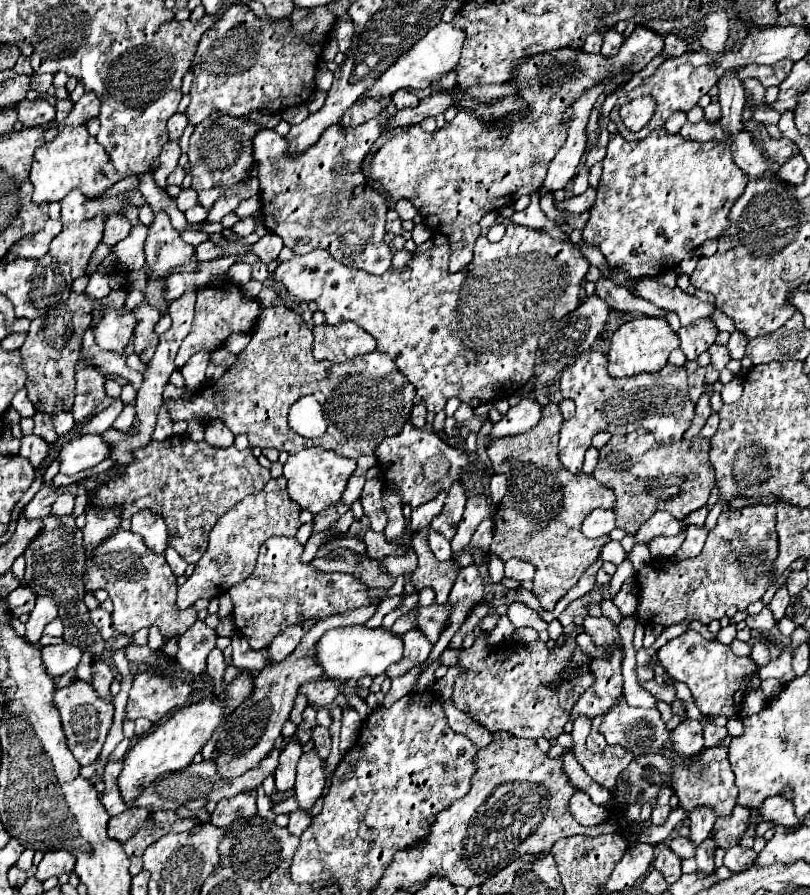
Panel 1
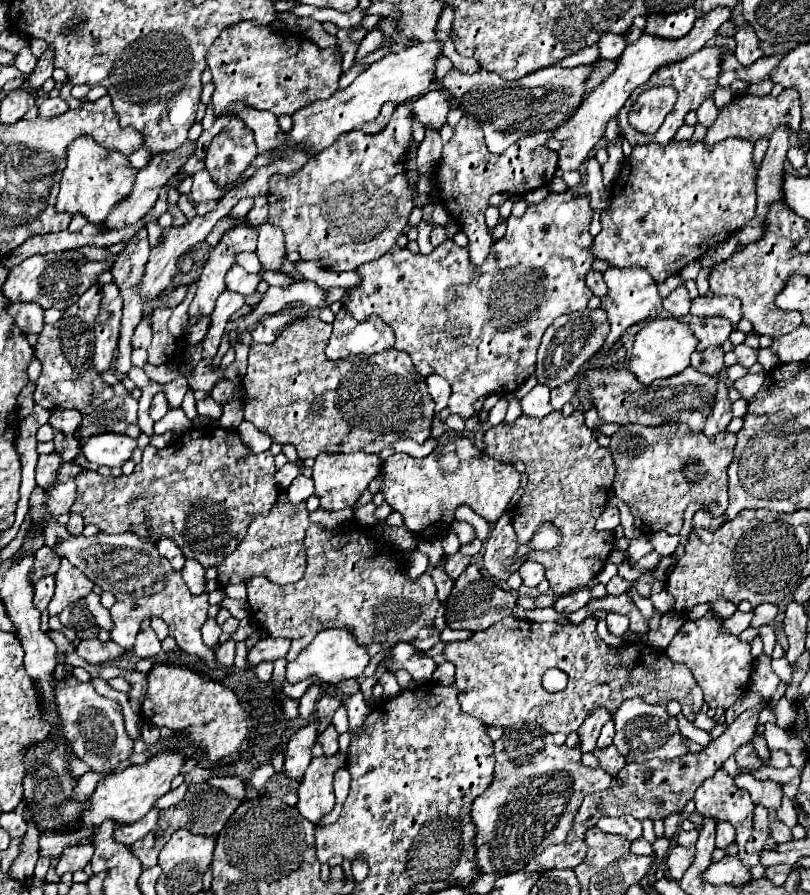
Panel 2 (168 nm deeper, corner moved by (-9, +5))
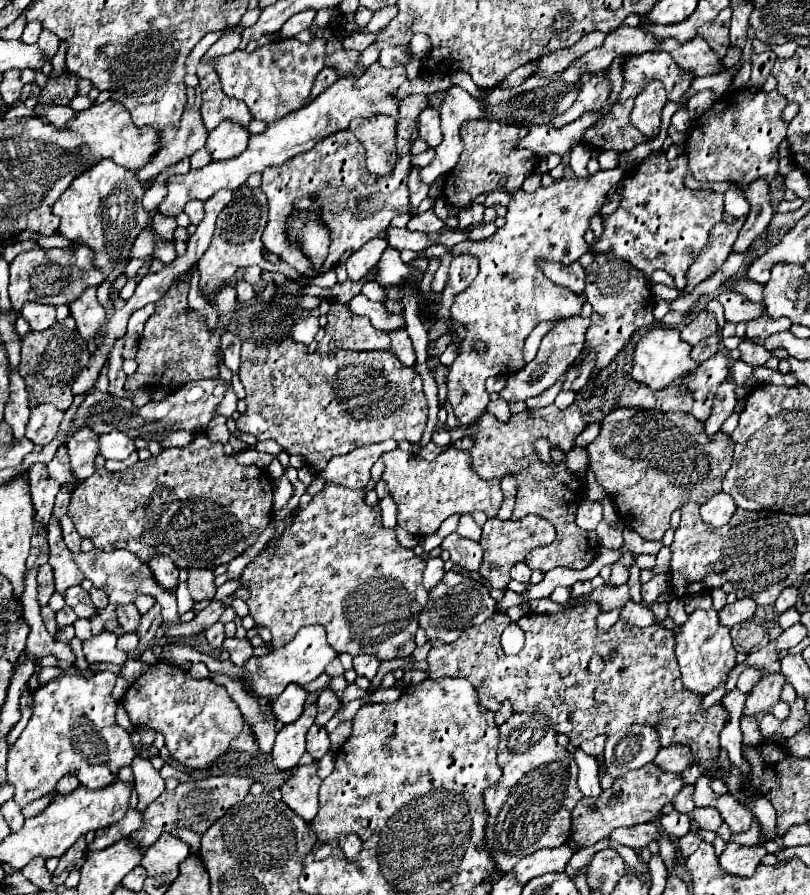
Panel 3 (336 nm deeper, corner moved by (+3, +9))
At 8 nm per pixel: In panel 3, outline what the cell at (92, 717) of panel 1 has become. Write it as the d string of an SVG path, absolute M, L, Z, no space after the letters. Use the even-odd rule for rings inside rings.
M109 670L91 678L67 674L35 690L33 718L9 748L7 760L7 782L15 786L19 806L49 794L67 774L77 776L85 788L105 788L117 780L123 766L131 764L135 758L131 736L115 724L117 702L111 696L115 680L117 676Z

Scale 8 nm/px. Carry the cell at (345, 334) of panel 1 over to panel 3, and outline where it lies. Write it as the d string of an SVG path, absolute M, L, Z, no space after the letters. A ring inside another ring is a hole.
M331 304L325 336L319 342L317 352L331 352L335 348L355 352L389 350L389 332L375 330L369 318L353 314L347 306Z

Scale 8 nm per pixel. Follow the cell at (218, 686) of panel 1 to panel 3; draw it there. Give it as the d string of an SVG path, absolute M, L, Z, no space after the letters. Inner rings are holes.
M223 622L213 624L213 628L207 628L207 630L205 630L205 636L207 636L207 640L209 640L209 644L211 644L213 648L221 648L221 644L223 644L223 640L225 640Z

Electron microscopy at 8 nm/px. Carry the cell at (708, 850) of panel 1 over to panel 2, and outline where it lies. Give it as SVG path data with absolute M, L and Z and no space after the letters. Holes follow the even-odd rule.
M717 822L717 848L727 850L731 842L735 842L735 828L729 822Z

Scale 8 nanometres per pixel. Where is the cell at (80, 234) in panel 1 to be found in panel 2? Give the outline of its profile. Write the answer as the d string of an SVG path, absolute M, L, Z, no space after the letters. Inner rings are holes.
M185 142L181 148L177 148L175 154L151 156L151 162L137 172L133 192L129 196L125 196L125 200L121 200L121 204L117 204L117 208L113 208L113 212L109 212L109 220L105 220L103 226L107 230L123 230L125 226L133 226L139 220L143 220L149 214L149 210L155 206L155 202L159 198L159 190L169 182L169 178L173 174L177 174L177 170L187 162L189 156L193 156L193 152L195 152L195 142Z

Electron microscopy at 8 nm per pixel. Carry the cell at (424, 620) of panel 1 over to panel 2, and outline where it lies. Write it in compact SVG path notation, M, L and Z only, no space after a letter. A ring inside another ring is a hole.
M309 524L305 540L307 568L299 582L289 586L277 586L263 576L251 578L247 582L247 602L253 618L271 638L289 638L291 650L287 652L287 660L295 660L301 650L313 640L313 636L325 628L347 628L351 630L361 644L371 644L379 640L381 644L395 646L397 642L411 642L417 650L429 650L441 640L441 632L435 628L435 612L439 608L439 600L435 600L435 584L429 574L419 576L411 582L403 566L395 562L395 552L387 542L379 542L371 538L371 530L361 524L349 524L339 530L323 530L317 524Z

